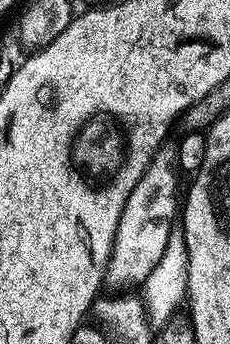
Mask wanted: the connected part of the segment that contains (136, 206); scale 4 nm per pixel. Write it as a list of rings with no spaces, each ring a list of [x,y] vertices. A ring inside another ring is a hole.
[[[167,143],[155,152],[155,158],[149,163],[145,175],[133,187],[129,199],[123,208],[121,223],[117,227],[115,236],[115,246],[111,249],[111,262],[107,264],[106,280],[115,285],[133,285],[137,281],[144,282],[146,277],[151,274],[153,267],[161,263],[161,255],[165,255],[165,247],[169,243],[173,232],[173,226],[181,213],[181,185],[179,189],[179,177],[181,170],[179,168],[179,151],[174,144]]]

